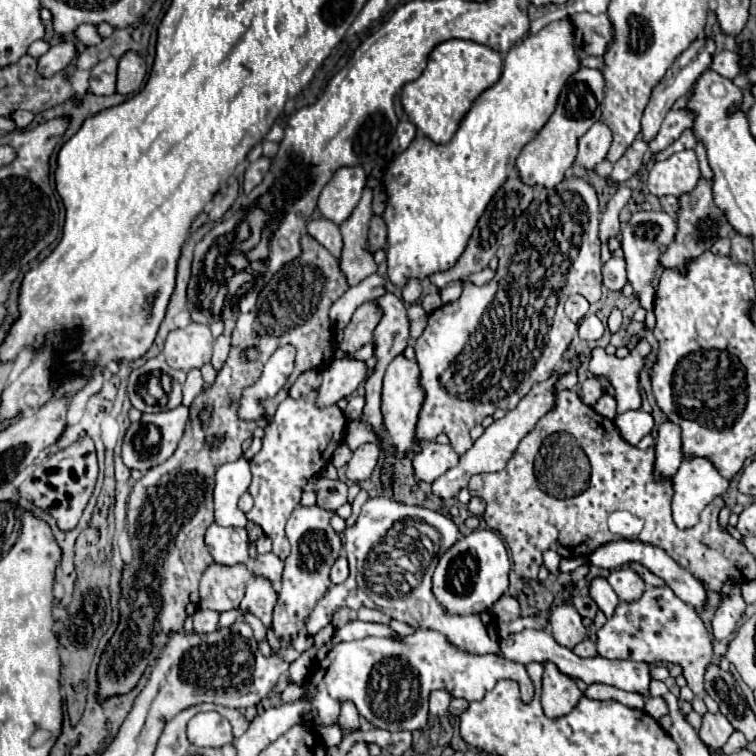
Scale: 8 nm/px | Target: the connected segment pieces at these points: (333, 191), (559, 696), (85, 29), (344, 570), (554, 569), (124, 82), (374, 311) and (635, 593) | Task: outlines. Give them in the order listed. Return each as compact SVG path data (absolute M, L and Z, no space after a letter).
M345 166L333 174L333 180L323 188L319 196L321 216L341 224L349 218L353 208L357 206L363 186L367 184L367 174L361 166Z
M545 664L543 674L543 712L549 718L563 718L567 716L581 700L581 690L577 688L575 680L561 674L553 664Z
M89 24L79 26L77 32L75 32L75 36L77 36L77 40L81 40L81 42L87 44L87 46L95 46L95 44L99 44L99 42L103 40L103 38L99 36L97 28L95 28L95 26L89 26Z
M341 554L341 556L337 558L337 562L333 564L333 568L331 568L331 582L333 582L333 584L341 584L341 582L347 580L347 576L349 576L347 558L345 558L345 554Z
M547 550L543 553L543 565L547 568L547 570L552 574L558 573L559 563L561 560L561 556L553 550Z
M127 52L121 60L119 60L119 74L117 74L117 92L127 96L137 92L143 82L145 82L145 74L147 74L147 66L143 56L135 54L135 52Z
M375 300L361 304L351 322L345 326L345 338L338 345L345 353L353 354L361 349L367 342L373 340L373 328L381 322L381 308Z
M623 566L623 568L615 568L611 574L609 574L609 584L611 588L617 592L619 600L625 600L625 602L633 602L633 600L639 600L645 592L645 584L641 580L641 576L631 570L629 566Z

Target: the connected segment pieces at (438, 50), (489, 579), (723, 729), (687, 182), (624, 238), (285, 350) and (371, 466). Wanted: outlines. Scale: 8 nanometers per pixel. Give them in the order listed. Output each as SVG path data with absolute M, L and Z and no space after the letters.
M447 40L433 48L425 72L403 86L401 102L409 120L433 142L445 144L453 138L461 116L469 112L469 104L501 78L501 54L493 48L469 40Z
M477 528L441 556L433 574L433 592L449 614L479 614L489 610L507 592L509 568L503 540L493 530Z
M707 712L703 716L703 724L699 728L699 738L707 744L709 750L719 750L731 736L731 732L733 732L733 726L721 712L717 712L717 714Z
M681 150L681 152L673 154L673 156L669 156L667 160L653 164L653 168L649 170L647 188L657 198L667 196L667 194L681 196L683 192L691 192L695 188L699 176L701 176L701 172L699 172L699 162L697 162L697 156L695 156L695 150Z
M635 212L631 216L631 220L621 230L621 248L625 252L627 278L633 284L633 288L637 290L641 306L645 310L653 310L655 290L653 290L651 282L653 282L655 272L659 268L659 254L667 250L667 246L673 240L675 232L677 232L675 220L665 212Z
M281 346L265 364L261 378L243 392L241 408L251 408L253 420L265 416L261 402L273 398L283 388L291 370L294 369L295 356L296 349L293 346Z
M363 444L353 452L351 462L347 464L347 478L351 482L363 482L371 478L379 462L379 446L377 444Z

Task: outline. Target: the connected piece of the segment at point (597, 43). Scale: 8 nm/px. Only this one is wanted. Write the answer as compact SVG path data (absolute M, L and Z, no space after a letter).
M573 14L569 16L583 38L583 50L593 56L603 56L613 44L613 24L607 14Z

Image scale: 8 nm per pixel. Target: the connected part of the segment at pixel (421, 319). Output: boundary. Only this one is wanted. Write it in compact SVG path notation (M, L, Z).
M419 303L410 306L410 337L412 340L421 336L427 325L427 319L428 314Z

